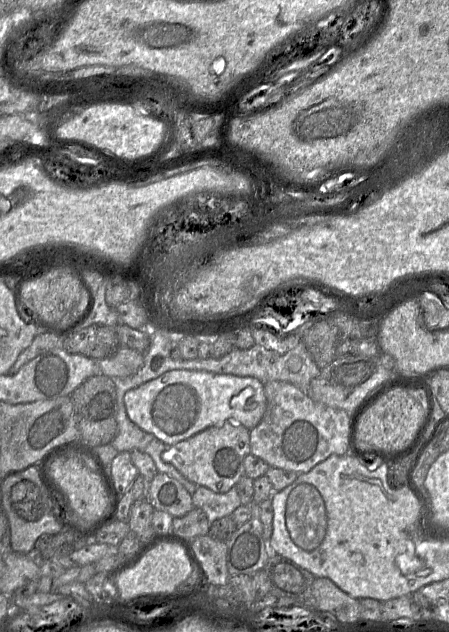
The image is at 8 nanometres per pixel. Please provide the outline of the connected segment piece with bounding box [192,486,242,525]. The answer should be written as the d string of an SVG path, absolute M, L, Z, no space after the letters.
M197 486L192 501L195 508L205 513L210 525L222 517L230 516L242 505L235 486L226 493L215 493L206 487Z

